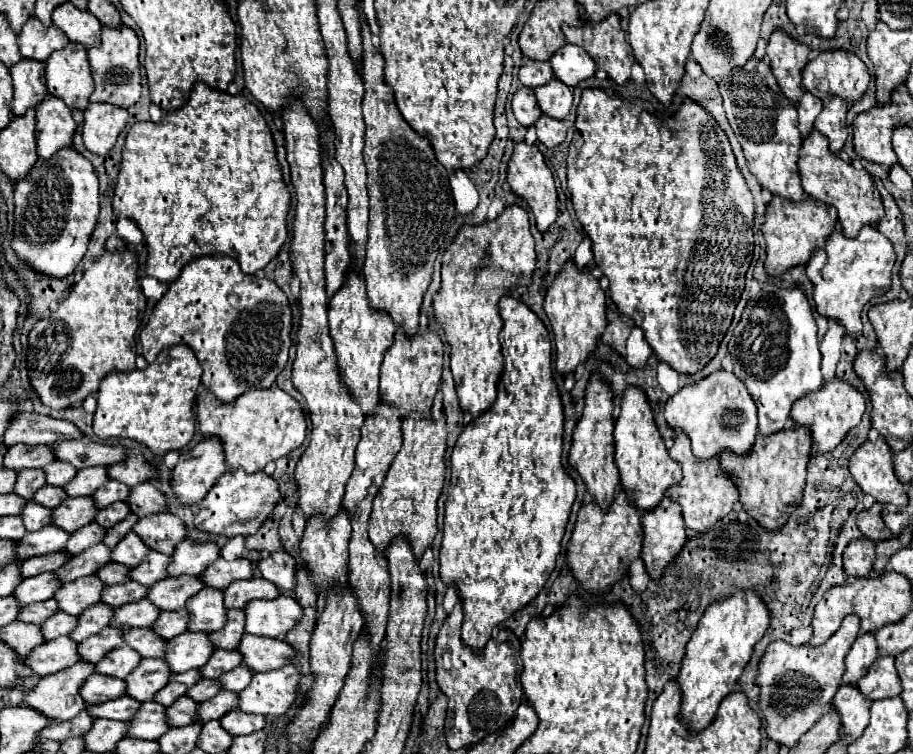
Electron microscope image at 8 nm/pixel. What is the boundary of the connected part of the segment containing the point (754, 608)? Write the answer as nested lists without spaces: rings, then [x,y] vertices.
[[[735,591],[735,595],[707,605],[691,641],[687,643],[679,671],[679,685],[683,691],[681,717],[691,731],[701,731],[715,719],[719,703],[733,691],[745,663],[751,659],[755,643],[767,633],[769,623],[771,611],[767,611],[767,603],[763,603],[753,591]]]

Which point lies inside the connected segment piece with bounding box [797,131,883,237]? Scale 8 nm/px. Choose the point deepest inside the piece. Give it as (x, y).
(825, 176)

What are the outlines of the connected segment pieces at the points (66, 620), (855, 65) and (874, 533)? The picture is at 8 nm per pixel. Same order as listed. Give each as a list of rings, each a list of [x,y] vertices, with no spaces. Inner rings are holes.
[[[59,611],[59,613],[55,613],[51,619],[47,619],[47,621],[41,625],[41,629],[43,629],[45,639],[57,639],[57,637],[61,637],[61,635],[71,635],[75,623],[77,623],[77,617]]]
[[[835,49],[835,51],[821,51],[815,59],[807,63],[803,69],[803,87],[811,91],[815,97],[827,101],[833,95],[839,95],[841,99],[859,101],[869,85],[869,71],[867,65],[849,49]]]
[[[875,503],[871,509],[863,509],[857,513],[857,525],[861,529],[861,533],[873,541],[879,539],[889,539],[893,533],[885,527],[883,519],[881,519],[881,505]]]

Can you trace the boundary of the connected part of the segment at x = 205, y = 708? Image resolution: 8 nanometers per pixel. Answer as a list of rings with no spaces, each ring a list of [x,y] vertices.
[[[221,691],[219,695],[215,695],[213,699],[201,703],[201,709],[199,709],[199,723],[207,723],[211,719],[221,719],[225,713],[233,711],[239,707],[239,699],[235,699],[237,693],[233,691]]]

